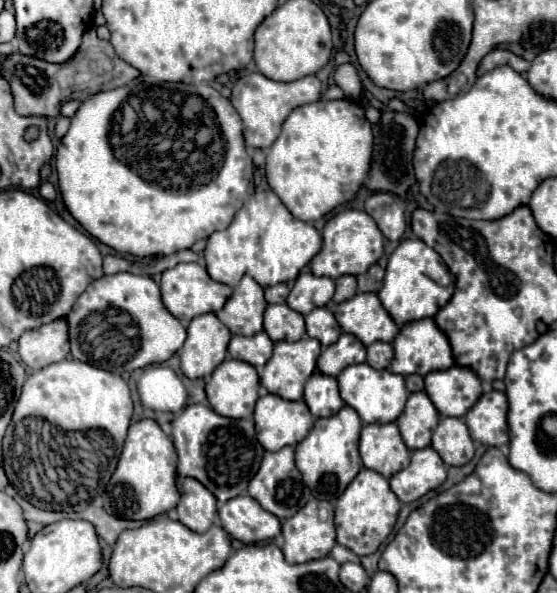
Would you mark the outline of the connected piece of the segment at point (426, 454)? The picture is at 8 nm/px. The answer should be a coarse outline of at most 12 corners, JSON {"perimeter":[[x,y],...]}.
{"perimeter":[[429,446],[415,450],[407,468],[389,478],[401,502],[441,486],[447,468]]}

